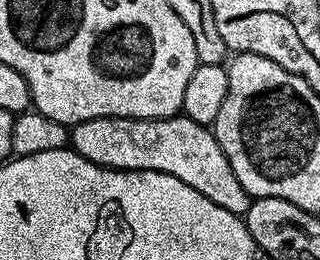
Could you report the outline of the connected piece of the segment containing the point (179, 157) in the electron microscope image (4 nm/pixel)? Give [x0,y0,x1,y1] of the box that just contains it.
[70,116,252,215]

